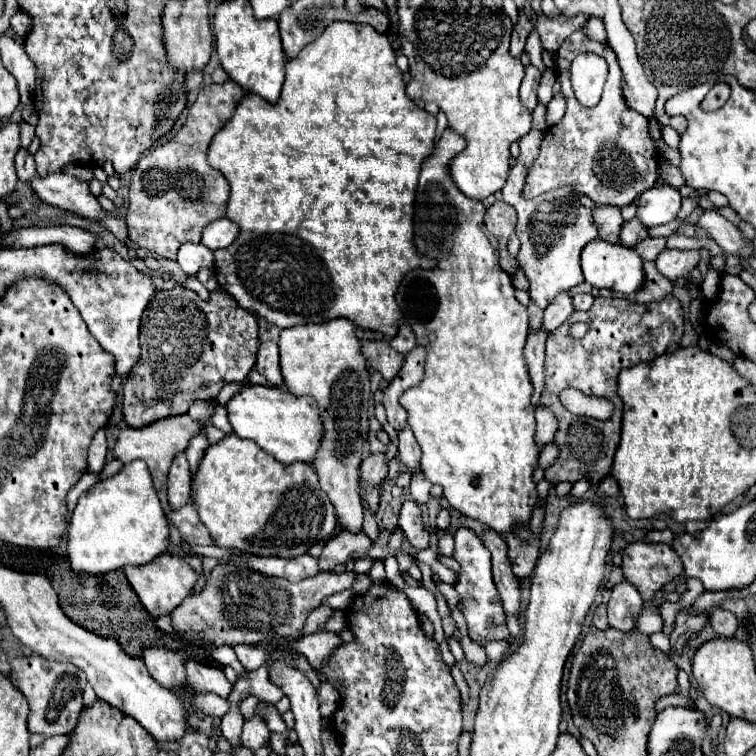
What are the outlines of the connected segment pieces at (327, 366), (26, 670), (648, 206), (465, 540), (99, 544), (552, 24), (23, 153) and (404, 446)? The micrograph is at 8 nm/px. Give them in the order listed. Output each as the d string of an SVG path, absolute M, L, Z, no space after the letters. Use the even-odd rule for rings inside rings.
M335 318L321 324L299 324L281 330L281 372L291 394L313 396L321 408L325 440L317 452L313 468L323 492L329 496L335 516L343 530L361 532L363 504L359 496L359 464L369 430L369 372L355 336L357 326L347 318Z
M21 656L13 660L9 678L29 702L31 712L27 724L31 734L43 734L45 738L49 738L57 734L69 734L75 728L77 718L83 710L83 688L87 684L83 670L69 662L55 662L43 656Z
M655 184L655 188L649 188L641 194L641 202L637 198L637 218L641 218L649 228L671 222L679 208L681 194L669 184Z
M459 528L455 532L455 554L453 554L453 558L461 564L459 582L455 584L455 590L463 598L461 604L465 606L463 614L467 618L469 636L477 644L483 644L485 640L507 640L509 638L509 630L505 626L505 612L503 612L503 606L499 602L497 588L493 584L489 550L485 550L485 546L481 544L481 540L469 528ZM489 624L491 624L491 628L489 628Z
M143 460L125 464L115 476L81 494L69 522L67 552L73 570L87 574L105 574L127 564L149 564L169 552L169 520Z
M539 12L537 20L535 20L535 30L541 38L541 48L547 52L557 52L557 48L563 44L563 40L573 34L575 30L579 30L585 24L585 16L577 14L577 16L565 16L559 14L555 18L545 16L543 12Z
M23 148L17 152L15 166L17 166L17 176L19 176L19 180L25 182L25 184L29 184L29 182L37 176L35 160L33 160L33 156L31 156L27 150L23 150Z
M409 426L401 428L397 436L399 436L399 444L397 444L399 460L409 468L409 472L413 472L421 460L421 448L419 448L419 444L413 436L413 430Z

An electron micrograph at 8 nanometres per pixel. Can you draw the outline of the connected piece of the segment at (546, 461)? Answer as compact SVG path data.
M555 442L548 443L540 453L539 465L542 470L551 466L558 457L559 449Z

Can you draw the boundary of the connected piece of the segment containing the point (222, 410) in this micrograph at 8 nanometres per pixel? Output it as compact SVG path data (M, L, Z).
M217 406L215 412L213 412L213 416L211 416L211 420L213 420L213 424L215 424L217 428L221 428L223 432L227 432L227 434L233 432L233 430L231 430L231 424L229 424L229 418L227 418L227 408L225 408L225 406Z

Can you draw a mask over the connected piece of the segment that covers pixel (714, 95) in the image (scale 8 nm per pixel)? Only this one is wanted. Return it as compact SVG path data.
M724 82L715 84L701 103L701 108L705 111L715 111L721 108L729 99L730 93L731 89L728 84Z

